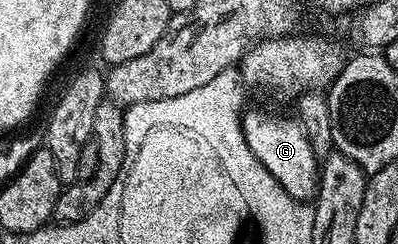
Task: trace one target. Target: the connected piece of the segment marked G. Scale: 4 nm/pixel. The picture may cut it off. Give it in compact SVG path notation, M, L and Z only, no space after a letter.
M250 109L244 110L241 118L243 136L249 149L253 149L257 161L265 165L265 169L273 175L281 185L281 189L285 189L285 193L300 201L310 200L319 186L321 163L313 153L309 137L305 137L299 122L294 118L286 119L283 115L270 115L267 111L250 111Z

